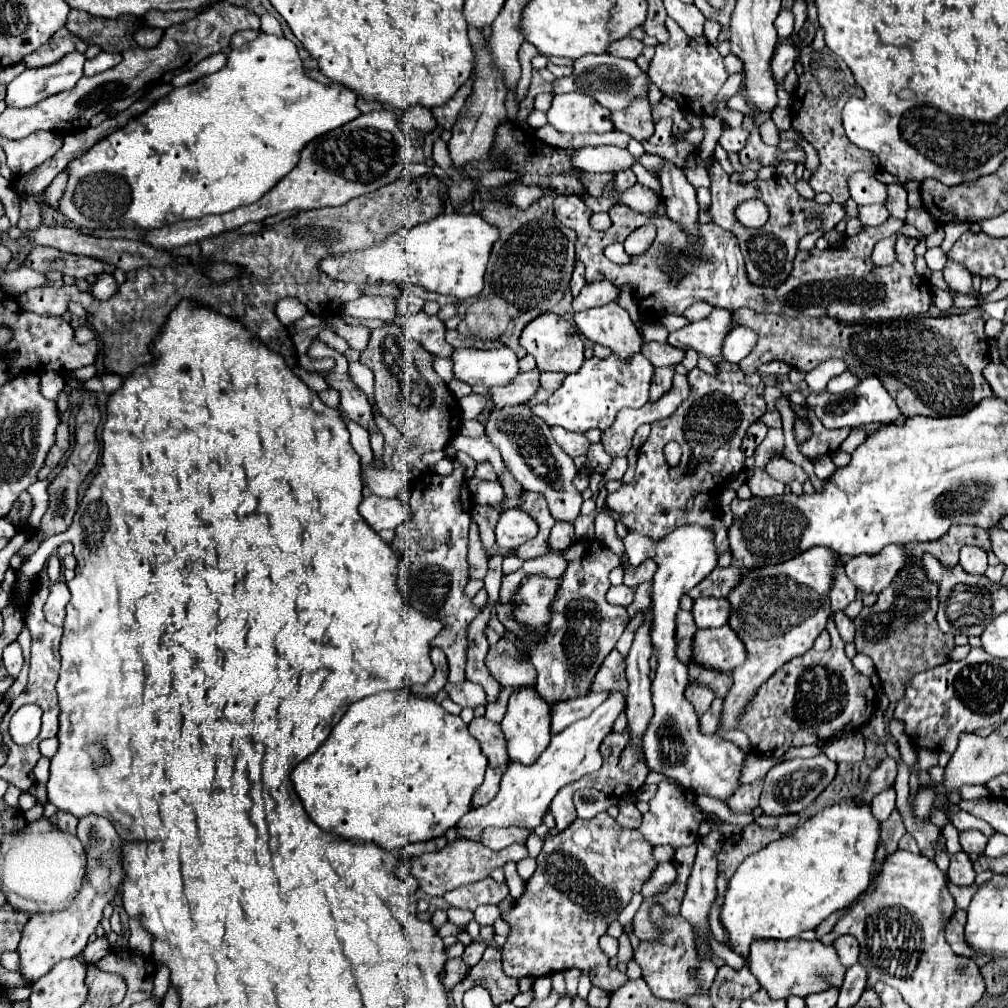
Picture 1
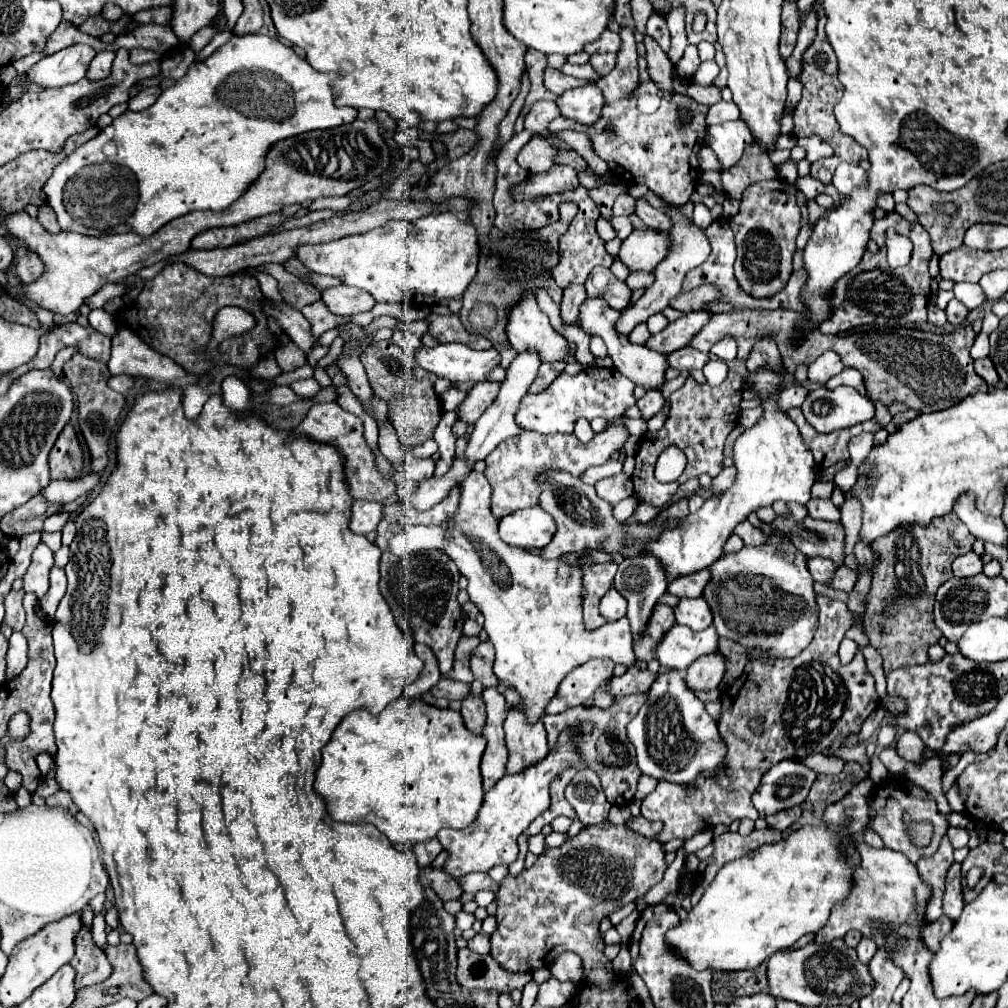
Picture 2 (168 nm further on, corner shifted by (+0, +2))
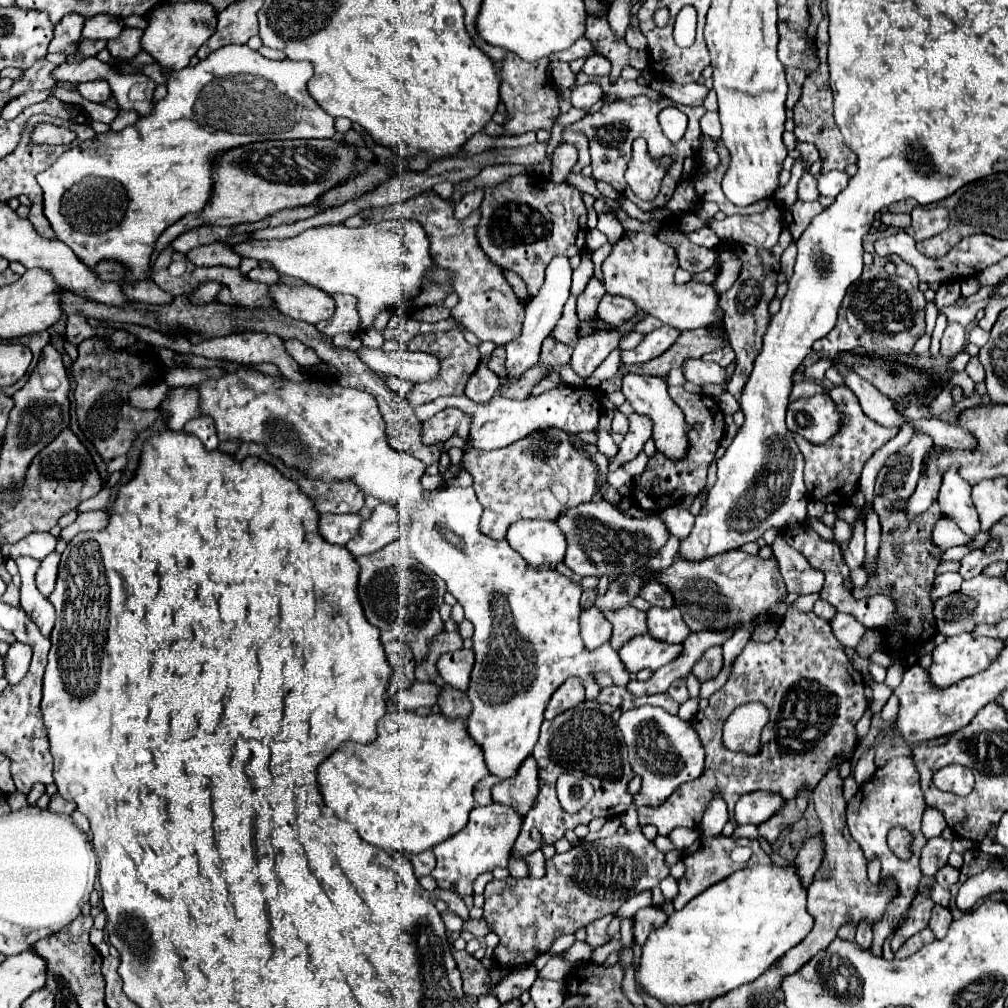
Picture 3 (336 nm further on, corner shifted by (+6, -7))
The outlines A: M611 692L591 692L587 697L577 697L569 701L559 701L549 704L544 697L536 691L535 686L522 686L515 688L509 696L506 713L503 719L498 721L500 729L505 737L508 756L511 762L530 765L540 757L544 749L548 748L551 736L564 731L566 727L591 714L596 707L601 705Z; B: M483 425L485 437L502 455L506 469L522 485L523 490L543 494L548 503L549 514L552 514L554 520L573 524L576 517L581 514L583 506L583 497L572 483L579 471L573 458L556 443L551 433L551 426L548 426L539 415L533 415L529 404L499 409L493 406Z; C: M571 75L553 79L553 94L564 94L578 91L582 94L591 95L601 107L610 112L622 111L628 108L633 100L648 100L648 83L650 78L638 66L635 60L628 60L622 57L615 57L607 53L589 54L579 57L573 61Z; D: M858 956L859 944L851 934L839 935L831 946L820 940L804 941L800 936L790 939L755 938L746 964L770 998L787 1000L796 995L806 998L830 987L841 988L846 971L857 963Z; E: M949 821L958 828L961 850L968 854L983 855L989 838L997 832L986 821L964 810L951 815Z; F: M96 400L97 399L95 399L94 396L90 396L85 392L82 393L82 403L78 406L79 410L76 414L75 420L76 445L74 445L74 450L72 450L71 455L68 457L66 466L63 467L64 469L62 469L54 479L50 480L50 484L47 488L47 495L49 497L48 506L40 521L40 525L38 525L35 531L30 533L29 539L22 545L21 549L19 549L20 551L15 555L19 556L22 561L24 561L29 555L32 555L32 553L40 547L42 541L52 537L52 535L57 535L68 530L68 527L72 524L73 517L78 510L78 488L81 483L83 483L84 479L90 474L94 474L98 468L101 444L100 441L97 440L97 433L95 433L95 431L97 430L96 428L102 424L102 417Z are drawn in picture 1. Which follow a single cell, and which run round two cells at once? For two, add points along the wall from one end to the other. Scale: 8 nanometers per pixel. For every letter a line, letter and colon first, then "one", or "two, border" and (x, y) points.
A: two, border (551, 704), (550, 720), (551, 735)
B: one
C: one
D: two, border (830, 946), (838, 958), (846, 970)
E: two, border (959, 832), (966, 829), (976, 829), (980, 830), (988, 838)
F: one

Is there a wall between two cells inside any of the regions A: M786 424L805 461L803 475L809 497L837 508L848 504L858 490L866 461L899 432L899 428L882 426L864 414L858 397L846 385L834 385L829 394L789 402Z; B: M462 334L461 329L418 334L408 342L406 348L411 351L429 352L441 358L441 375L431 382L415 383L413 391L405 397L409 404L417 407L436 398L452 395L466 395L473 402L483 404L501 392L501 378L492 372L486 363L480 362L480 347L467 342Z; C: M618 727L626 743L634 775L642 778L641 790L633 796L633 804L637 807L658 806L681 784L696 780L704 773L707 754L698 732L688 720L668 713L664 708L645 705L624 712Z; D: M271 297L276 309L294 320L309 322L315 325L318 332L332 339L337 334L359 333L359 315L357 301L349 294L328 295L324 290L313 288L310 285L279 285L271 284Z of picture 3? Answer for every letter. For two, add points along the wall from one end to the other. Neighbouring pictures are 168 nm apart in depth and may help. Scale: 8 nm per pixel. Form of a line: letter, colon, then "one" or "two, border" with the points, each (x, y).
A: two, border (829, 394), (844, 418), (840, 429), (828, 440), (817, 444), (798, 433), (793, 433)
B: two, border (481, 363), (465, 383), (464, 394)
C: one
D: two, border (331, 295), (335, 304), (333, 315), (329, 319), (319, 321), (315, 325)

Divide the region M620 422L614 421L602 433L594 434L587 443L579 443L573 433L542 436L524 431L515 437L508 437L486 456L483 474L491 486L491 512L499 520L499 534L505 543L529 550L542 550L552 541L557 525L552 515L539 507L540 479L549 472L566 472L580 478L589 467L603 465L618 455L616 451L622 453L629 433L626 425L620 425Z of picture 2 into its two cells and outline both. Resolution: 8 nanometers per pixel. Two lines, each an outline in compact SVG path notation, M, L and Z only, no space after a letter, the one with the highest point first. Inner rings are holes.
M614 421L602 433L594 434L591 441L579 443L573 433L542 436L535 432L524 431L515 437L508 437L490 452L485 459L483 474L491 486L491 512L502 519L519 509L539 506L541 495L540 479L549 472L566 472L580 478L589 467L600 466L618 453L622 453L624 442L629 437L626 425Z
M542 507L519 509L499 519L499 534L509 545L544 549L552 541L557 531L556 522Z

